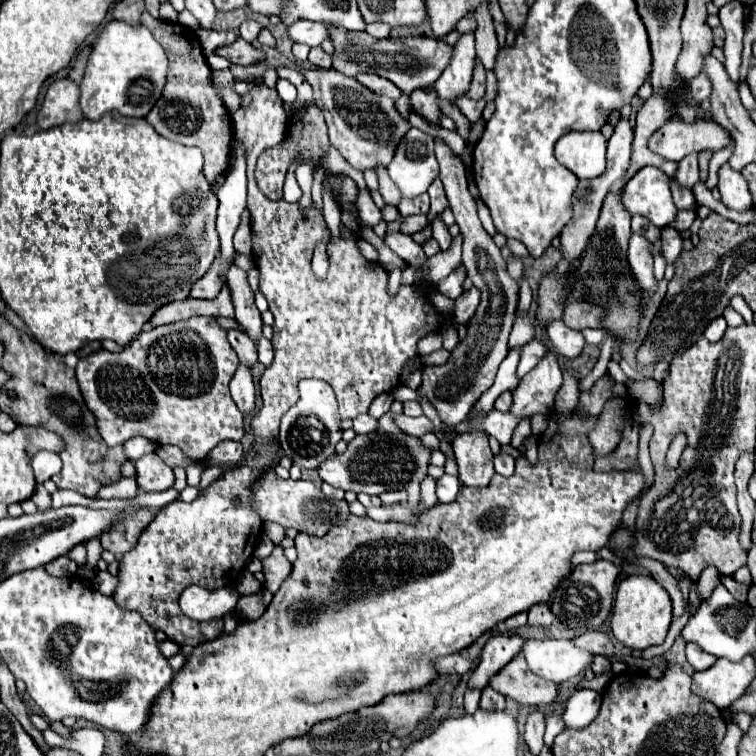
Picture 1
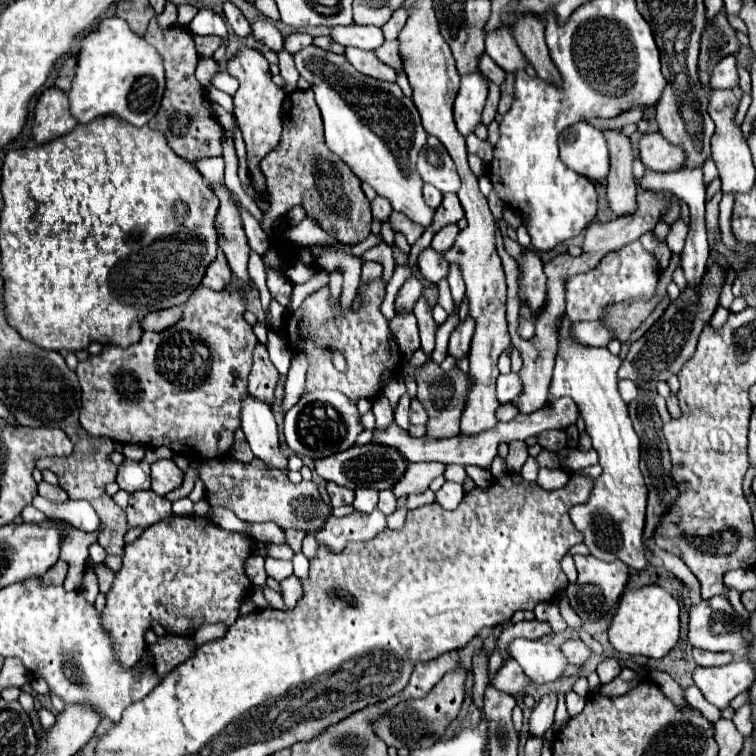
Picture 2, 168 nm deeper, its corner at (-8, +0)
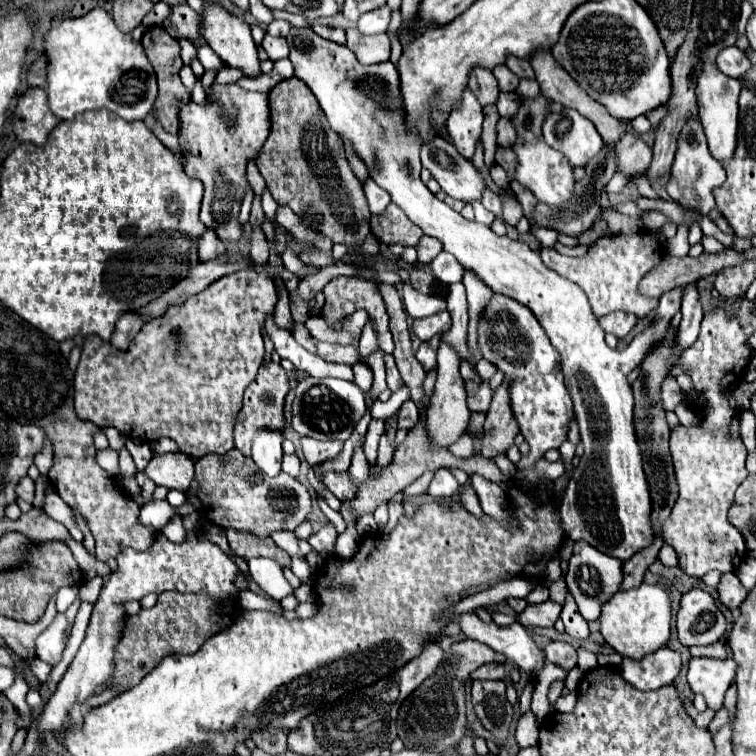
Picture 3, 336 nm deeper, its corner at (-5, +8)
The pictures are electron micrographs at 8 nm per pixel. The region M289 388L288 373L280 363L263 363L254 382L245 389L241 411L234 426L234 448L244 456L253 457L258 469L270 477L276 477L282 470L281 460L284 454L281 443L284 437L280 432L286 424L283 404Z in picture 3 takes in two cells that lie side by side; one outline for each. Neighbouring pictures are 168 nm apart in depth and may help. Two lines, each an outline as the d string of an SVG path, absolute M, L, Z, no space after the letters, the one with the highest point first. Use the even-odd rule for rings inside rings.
M273 361L263 363L258 371L254 382L245 389L241 411L236 418L234 426L234 448L240 450L244 456L251 457L252 441L256 431L268 429L281 432L285 428L284 405L285 396L289 392L289 378L281 364Z
M259 429L254 435L251 457L258 469L267 476L276 477L281 473L283 440L280 432L268 429Z

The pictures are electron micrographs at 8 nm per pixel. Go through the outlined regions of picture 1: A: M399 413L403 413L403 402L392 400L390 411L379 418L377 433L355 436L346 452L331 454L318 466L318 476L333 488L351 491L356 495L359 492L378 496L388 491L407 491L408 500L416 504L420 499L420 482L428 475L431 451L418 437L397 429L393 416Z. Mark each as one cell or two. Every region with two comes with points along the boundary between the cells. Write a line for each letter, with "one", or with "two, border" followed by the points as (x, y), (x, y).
A: one

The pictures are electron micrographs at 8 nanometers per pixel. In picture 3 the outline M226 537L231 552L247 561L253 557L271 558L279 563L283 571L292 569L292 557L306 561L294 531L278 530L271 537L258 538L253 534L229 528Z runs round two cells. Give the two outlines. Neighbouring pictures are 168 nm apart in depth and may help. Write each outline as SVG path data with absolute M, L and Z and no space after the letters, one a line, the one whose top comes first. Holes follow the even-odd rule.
M232 530L226 531L229 548L235 556L249 561L253 557L271 558L279 563L282 570L292 569L292 557L288 557L272 538L258 538L244 531Z
M278 530L271 534L270 538L272 538L279 548L287 552L288 557L296 557L306 561L306 556L300 551L299 539L295 536L294 531Z

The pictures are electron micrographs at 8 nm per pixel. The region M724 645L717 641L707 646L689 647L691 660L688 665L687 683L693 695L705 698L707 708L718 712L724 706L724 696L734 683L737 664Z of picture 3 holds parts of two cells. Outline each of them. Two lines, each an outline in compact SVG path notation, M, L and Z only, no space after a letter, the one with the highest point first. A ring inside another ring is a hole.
M717 641L714 644L708 644L707 646L692 646L689 647L691 657L706 657L724 660L728 653L725 650L724 645Z
M692 657L687 672L687 683L693 695L705 698L707 708L718 712L724 706L724 696L734 683L737 664L733 657L724 660Z

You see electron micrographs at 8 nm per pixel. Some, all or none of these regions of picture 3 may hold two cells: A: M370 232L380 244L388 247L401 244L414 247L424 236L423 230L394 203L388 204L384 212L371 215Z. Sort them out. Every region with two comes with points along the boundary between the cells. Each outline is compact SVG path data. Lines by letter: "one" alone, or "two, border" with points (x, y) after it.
A: one

